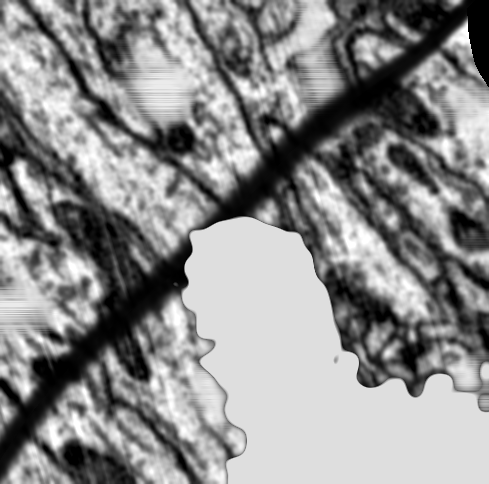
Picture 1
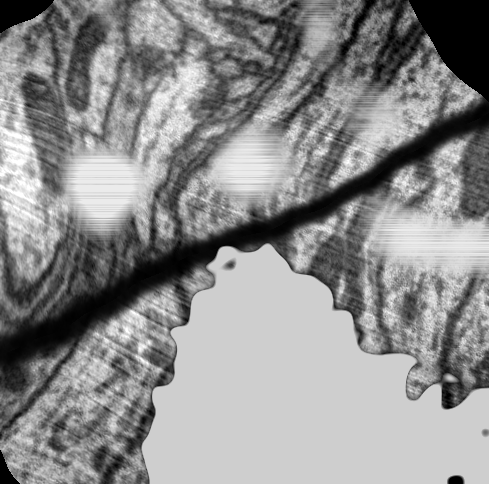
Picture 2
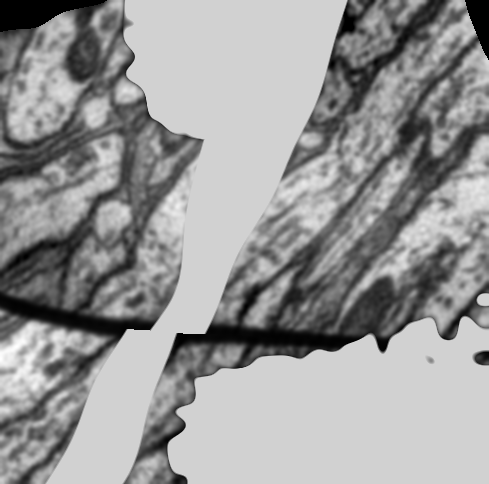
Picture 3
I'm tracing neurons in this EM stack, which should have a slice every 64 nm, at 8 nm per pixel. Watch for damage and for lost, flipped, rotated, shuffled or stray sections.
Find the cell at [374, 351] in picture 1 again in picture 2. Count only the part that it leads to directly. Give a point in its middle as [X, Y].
[227, 68]

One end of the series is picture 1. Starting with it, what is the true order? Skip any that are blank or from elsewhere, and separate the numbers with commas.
1, 2, 3

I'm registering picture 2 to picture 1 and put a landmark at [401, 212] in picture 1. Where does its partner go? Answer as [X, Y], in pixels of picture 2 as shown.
[121, 86]

